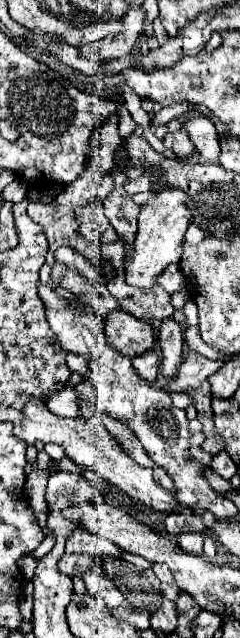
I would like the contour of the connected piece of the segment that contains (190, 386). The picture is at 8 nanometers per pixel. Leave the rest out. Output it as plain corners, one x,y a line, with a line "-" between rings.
187,352
183,364
177,368
175,378
163,386
163,392
173,394
173,392
197,390
203,384
203,380
207,380
213,372
221,368
221,364
223,362
209,360
197,352

